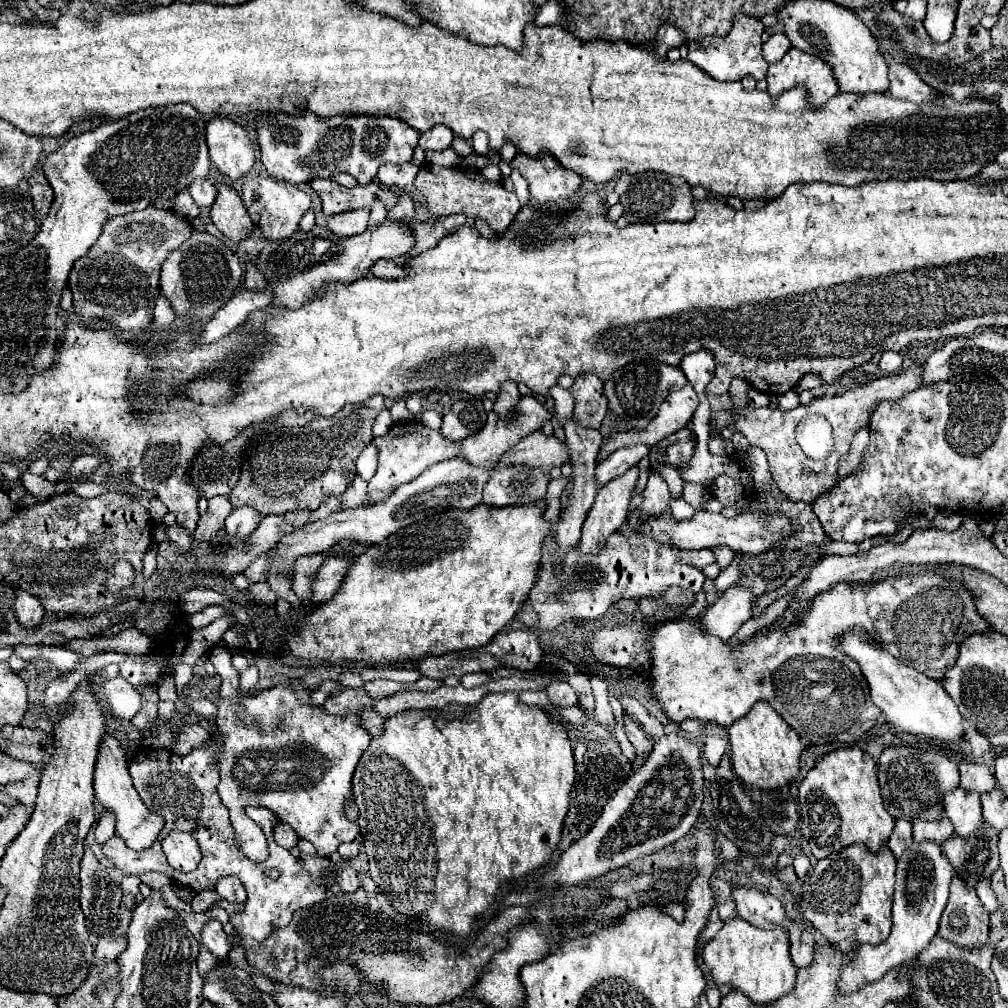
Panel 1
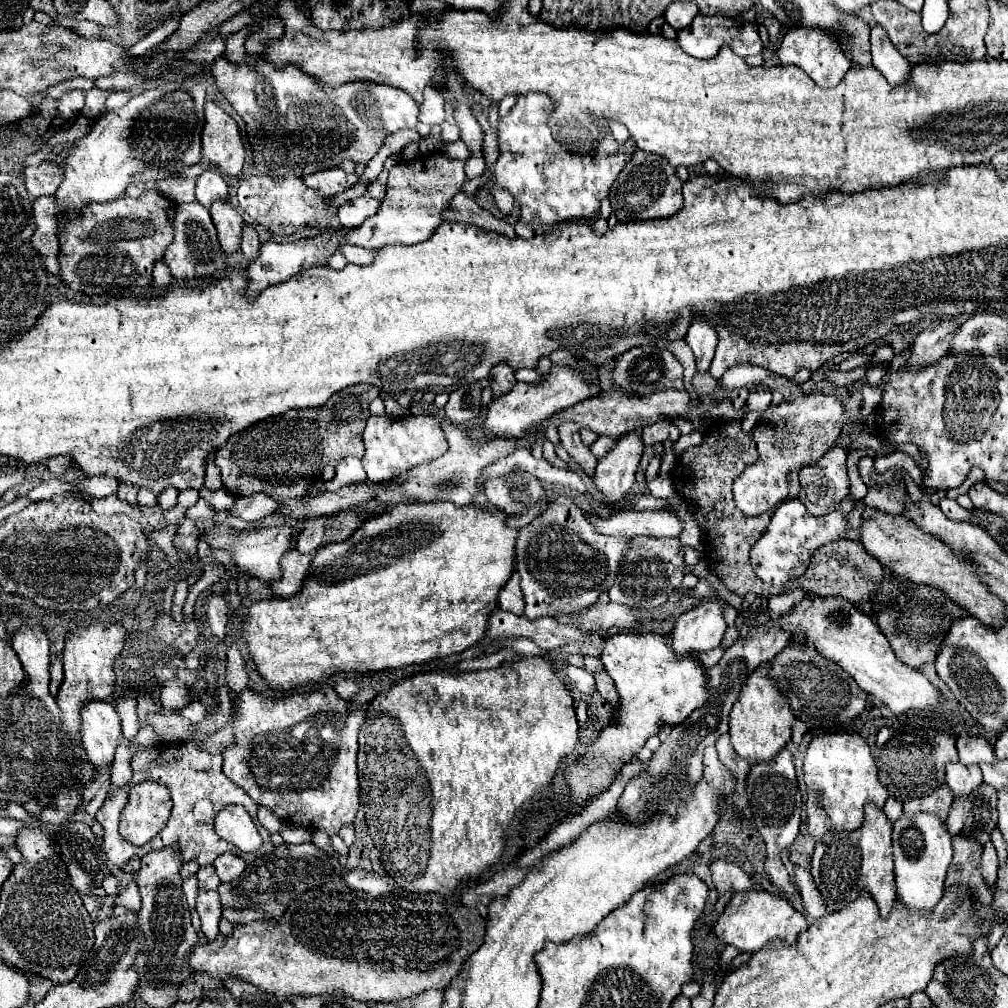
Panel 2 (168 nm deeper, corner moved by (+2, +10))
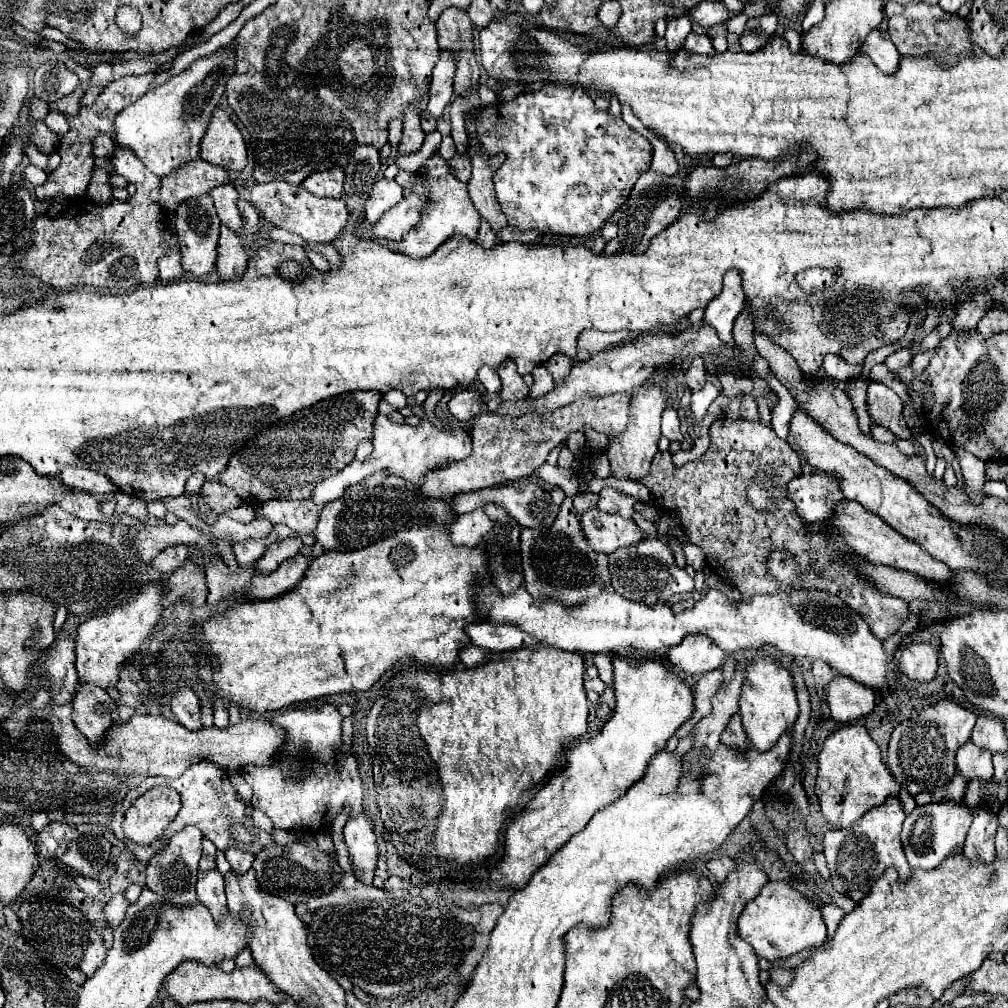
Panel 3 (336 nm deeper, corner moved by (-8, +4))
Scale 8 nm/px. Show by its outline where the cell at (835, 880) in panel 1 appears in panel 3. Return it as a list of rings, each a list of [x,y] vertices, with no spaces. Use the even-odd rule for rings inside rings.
[[[888,798],[884,804],[864,814],[850,830],[828,830],[824,836],[824,856],[830,870],[830,882],[836,892],[848,896],[854,902],[862,902],[870,892],[874,880],[878,880],[886,868],[896,868],[900,882],[910,878],[910,866],[902,852],[900,830],[906,814],[902,812],[898,798]]]

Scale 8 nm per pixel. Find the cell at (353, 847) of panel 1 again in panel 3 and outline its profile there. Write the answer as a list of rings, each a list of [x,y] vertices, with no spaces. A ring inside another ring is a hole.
[[[364,814],[346,822],[344,842],[348,846],[352,864],[360,872],[360,882],[372,884],[378,850],[376,850],[376,836],[372,824]]]

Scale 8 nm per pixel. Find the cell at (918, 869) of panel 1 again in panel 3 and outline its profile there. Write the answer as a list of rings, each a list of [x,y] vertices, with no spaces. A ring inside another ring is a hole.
[[[950,800],[916,806],[916,810],[906,816],[904,828],[902,828],[902,846],[910,866],[916,870],[934,870],[950,854],[960,852],[964,846],[964,838],[970,828],[970,822],[972,822],[972,814],[962,804],[956,804]]]

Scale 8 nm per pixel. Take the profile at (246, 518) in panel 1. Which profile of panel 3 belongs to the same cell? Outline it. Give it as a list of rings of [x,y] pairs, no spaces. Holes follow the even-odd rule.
[[[266,500],[254,510],[256,520],[270,520],[272,524],[286,524],[298,534],[314,532],[319,521],[318,506],[308,500]]]

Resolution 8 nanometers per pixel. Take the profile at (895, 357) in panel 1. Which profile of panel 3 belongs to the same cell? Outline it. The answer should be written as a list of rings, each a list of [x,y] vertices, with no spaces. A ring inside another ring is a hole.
[[[871,382],[867,389],[867,406],[874,422],[890,428],[896,438],[910,440],[912,432],[902,414],[902,400],[892,389],[879,382]]]

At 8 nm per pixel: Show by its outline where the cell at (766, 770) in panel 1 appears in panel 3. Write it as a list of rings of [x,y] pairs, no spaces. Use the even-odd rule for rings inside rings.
[[[762,656],[752,660],[746,666],[744,672],[744,686],[740,694],[740,716],[742,716],[742,728],[748,736],[748,746],[766,752],[770,750],[778,738],[788,732],[796,718],[798,718],[798,700],[796,700],[796,688],[794,680],[788,670],[784,670],[780,664],[774,662],[770,656]]]

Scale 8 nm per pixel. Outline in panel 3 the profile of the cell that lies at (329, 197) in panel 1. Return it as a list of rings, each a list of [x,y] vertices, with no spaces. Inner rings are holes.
[[[332,168],[332,172],[316,172],[302,184],[308,192],[320,198],[342,198],[344,196],[344,168]]]

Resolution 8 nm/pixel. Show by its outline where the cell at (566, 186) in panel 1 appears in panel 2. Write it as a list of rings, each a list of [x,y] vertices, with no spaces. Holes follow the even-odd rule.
[[[546,94],[518,96],[506,118],[498,120],[498,148],[500,156],[492,166],[492,180],[476,192],[476,202],[482,208],[496,206],[492,186],[508,190],[518,204],[518,218],[532,226],[550,226],[564,220],[590,220],[598,214],[602,200],[608,196],[612,182],[624,170],[626,162],[634,156],[634,140],[616,142],[612,134],[606,134],[602,144],[592,152],[572,152],[554,140],[548,128],[548,116],[554,110],[554,102]]]

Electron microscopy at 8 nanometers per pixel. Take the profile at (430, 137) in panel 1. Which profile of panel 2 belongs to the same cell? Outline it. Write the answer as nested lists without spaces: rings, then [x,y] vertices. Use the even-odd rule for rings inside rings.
[[[426,86],[424,102],[420,106],[418,118],[428,126],[444,122],[444,98],[442,94],[438,94],[438,90],[434,90],[434,86]]]

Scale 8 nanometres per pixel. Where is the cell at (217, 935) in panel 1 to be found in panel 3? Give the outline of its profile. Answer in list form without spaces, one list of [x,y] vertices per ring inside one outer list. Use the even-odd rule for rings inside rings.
[[[216,870],[198,874],[196,894],[198,894],[198,900],[210,910],[210,914],[214,916],[214,920],[220,924],[224,920],[224,916],[228,914],[222,874],[218,874]]]

